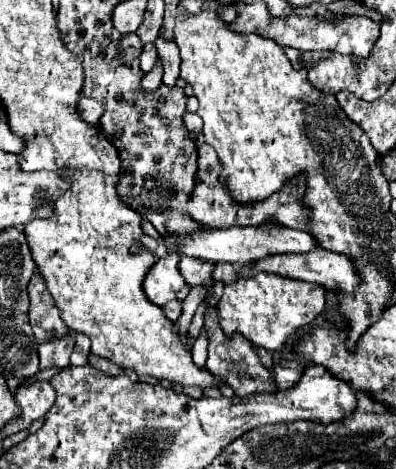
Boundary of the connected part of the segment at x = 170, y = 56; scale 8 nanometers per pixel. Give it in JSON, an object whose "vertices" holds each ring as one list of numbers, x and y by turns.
{"vertices":[[161,34,157,36,155,46,157,46,157,52,159,52,159,62,165,68,163,82,173,86,177,82,177,76,179,76,179,48,177,48,173,38,165,40]]}

